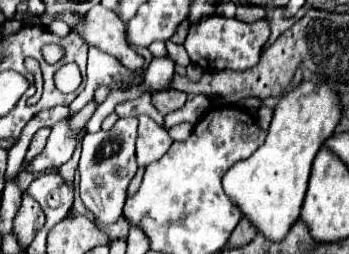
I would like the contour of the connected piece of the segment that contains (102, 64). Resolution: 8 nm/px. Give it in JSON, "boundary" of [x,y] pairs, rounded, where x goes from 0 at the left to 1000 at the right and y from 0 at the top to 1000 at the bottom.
{"boundary":[[[258,189],[246,346],[201,409],[201,449],[241,425],[269,386],[275,346],[304,339],[304,346],[321,354],[321,346],[355,339],[367,315],[384,315],[384,307],[361,307],[361,299],[367,299],[367,276],[332,228],[275,197],[275,189]]]}

